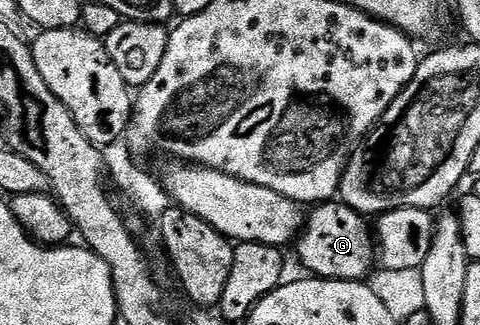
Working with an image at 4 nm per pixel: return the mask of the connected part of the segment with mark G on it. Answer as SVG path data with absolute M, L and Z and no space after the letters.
M322 202L310 212L313 213L308 213L295 241L297 256L309 271L306 273L322 280L364 281L375 268L375 238L370 221L351 206L337 202Z

